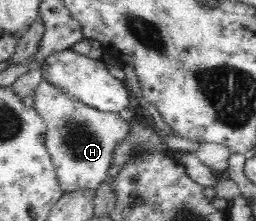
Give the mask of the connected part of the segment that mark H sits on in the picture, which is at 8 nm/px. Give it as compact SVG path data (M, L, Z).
M45 78L34 90L32 107L45 125L45 146L55 165L62 194L97 192L114 173L115 152L133 132L131 121L122 119L119 113L93 108L68 94L65 87Z

